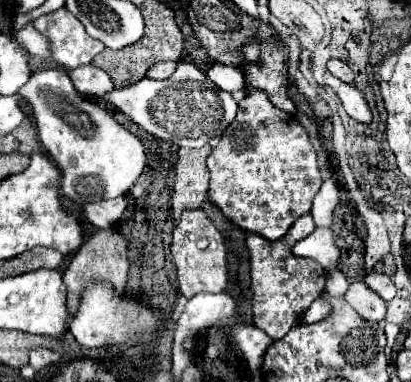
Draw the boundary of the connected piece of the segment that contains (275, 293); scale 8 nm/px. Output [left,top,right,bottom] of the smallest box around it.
[247,215,327,339]

